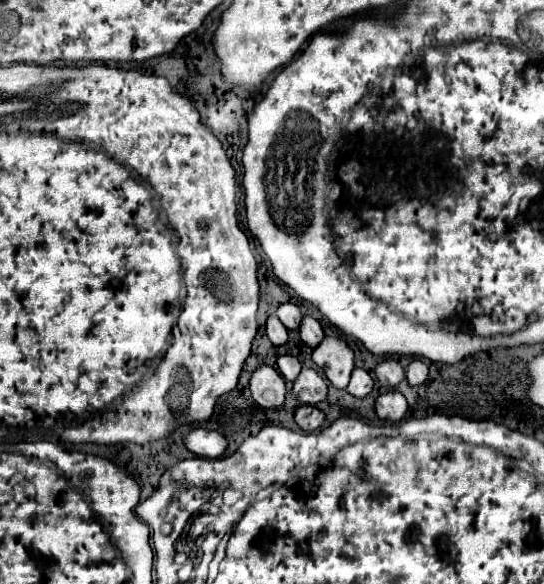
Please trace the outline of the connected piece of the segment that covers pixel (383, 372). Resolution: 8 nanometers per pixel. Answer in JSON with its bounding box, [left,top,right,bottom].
[375,359,405,389]

